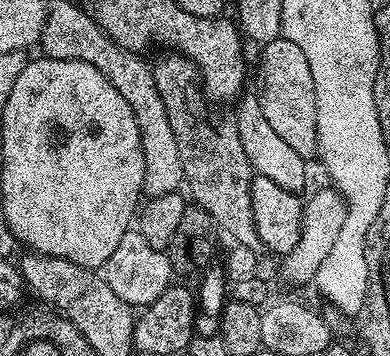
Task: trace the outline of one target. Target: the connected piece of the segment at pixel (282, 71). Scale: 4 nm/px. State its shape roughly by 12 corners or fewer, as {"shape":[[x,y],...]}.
{"shape":[[281,36],[260,53],[268,123],[298,155],[318,149],[315,83]]}

